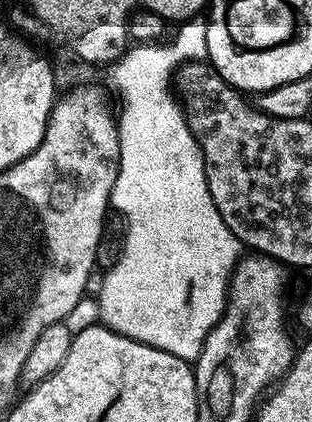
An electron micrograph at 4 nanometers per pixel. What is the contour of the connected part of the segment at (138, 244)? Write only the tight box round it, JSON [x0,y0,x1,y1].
[98,19,242,363]

